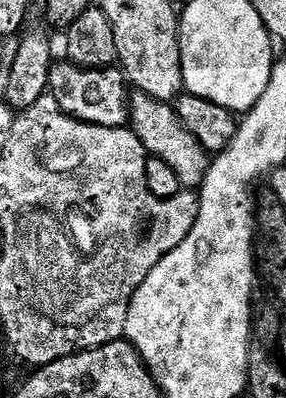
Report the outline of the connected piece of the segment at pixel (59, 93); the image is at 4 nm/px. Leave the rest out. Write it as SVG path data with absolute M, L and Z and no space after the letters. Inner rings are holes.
M66 60L55 63L49 74L49 95L57 102L57 106L74 119L82 123L92 124L98 127L124 128L130 119L130 85L125 71L119 67L107 67L104 69L83 69Z

